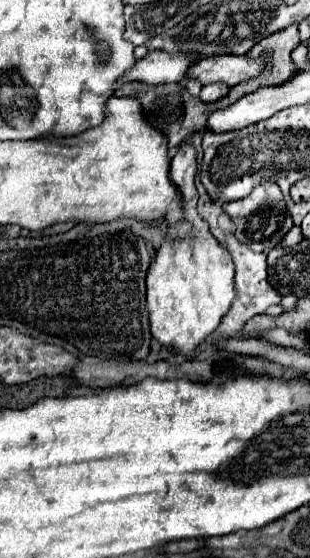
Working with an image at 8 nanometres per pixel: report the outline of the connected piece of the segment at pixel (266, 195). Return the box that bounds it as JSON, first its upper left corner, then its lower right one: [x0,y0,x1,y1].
[222,182,292,252]

